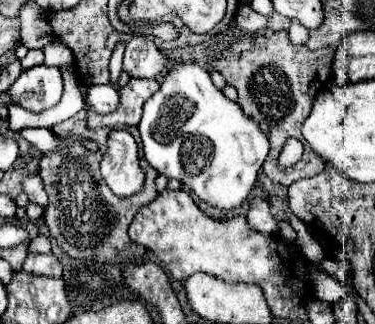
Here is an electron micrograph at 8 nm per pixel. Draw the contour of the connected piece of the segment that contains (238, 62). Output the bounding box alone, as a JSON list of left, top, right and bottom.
[211,31,335,185]

